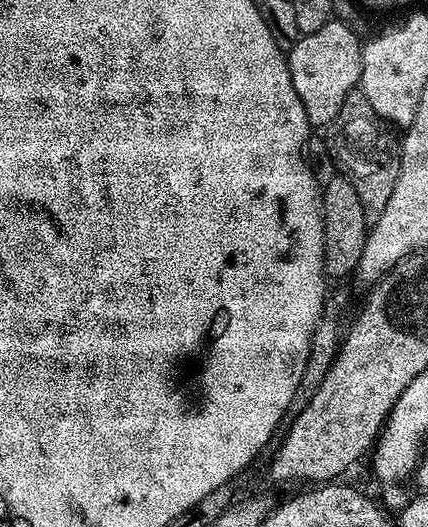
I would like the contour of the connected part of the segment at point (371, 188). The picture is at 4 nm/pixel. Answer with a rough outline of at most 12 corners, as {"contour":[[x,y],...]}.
{"contour":[[361,90],[329,126],[330,152],[368,218],[385,214],[401,140]]}

